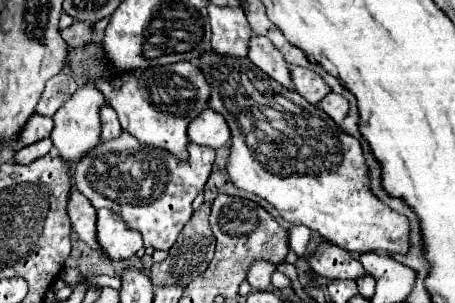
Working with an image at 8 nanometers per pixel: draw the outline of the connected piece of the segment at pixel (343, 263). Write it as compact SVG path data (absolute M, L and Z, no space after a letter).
M328 241L318 243L318 247L306 257L312 271L322 277L340 277L340 279L356 279L364 275L360 261L346 249L330 245Z

